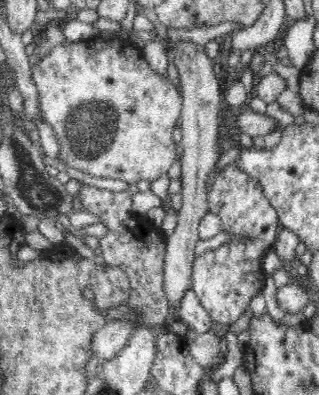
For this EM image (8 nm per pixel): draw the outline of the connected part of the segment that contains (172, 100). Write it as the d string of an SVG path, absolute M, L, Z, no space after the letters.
M99 35L97 38L91 38L82 42L72 42L76 47L74 55L64 55L64 45L66 42L53 47L44 57L34 64L32 68L32 77L40 96L40 118L48 122L54 128L54 134L58 136L60 142L60 160L69 167L82 170L89 173L92 177L117 178L120 181L126 181L129 184L138 181L154 181L158 177L166 174L176 161L176 145L172 138L172 131L179 121L182 109L183 97L181 89L176 87L168 78L167 74L161 74L158 70L152 69L148 60L144 57L143 50L132 45L128 38L117 37L114 35Z

